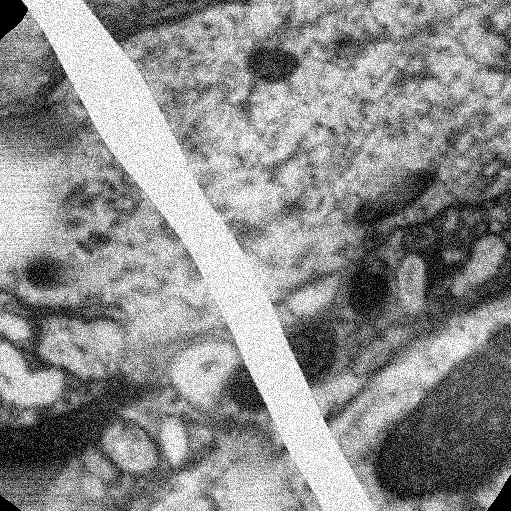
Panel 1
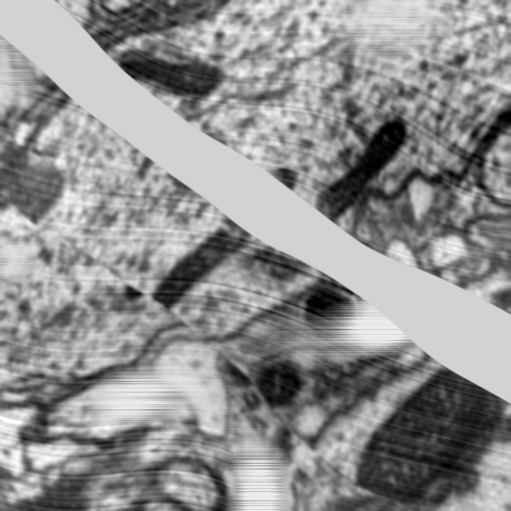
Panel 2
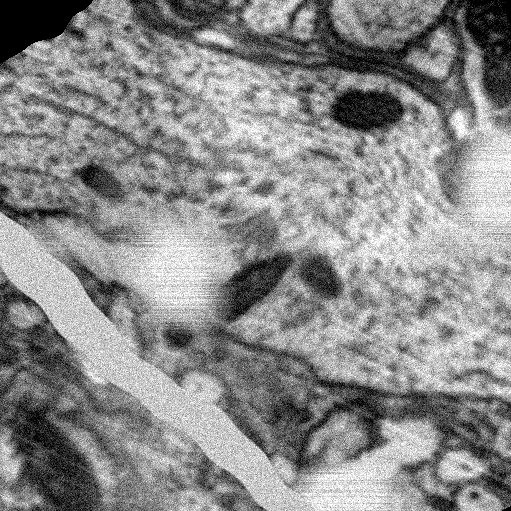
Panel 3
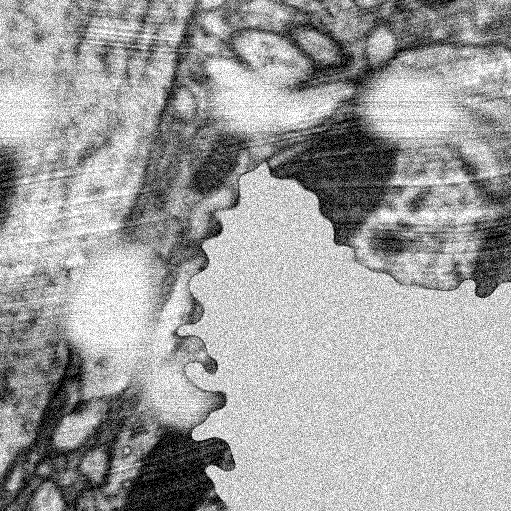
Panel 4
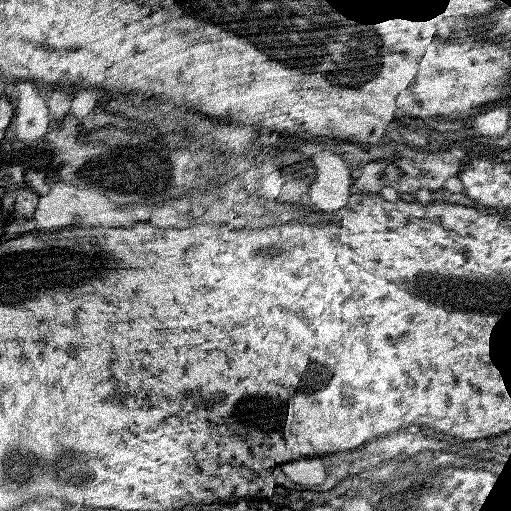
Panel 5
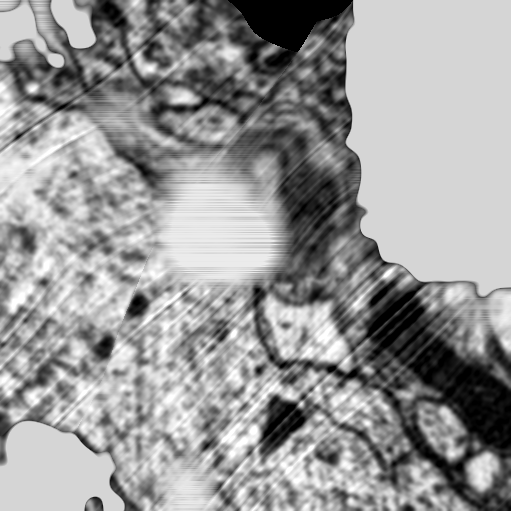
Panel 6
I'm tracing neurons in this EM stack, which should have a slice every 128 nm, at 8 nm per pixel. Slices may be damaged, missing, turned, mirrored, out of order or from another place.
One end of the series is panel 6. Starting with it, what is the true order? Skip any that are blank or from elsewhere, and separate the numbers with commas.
6, 3, 2, 1, 5, 4

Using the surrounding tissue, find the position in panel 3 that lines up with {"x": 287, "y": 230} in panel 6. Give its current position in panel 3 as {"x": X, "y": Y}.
{"x": 188, "y": 347}

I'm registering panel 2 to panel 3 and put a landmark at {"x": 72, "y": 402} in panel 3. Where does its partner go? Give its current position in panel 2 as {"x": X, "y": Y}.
{"x": 399, "y": 386}

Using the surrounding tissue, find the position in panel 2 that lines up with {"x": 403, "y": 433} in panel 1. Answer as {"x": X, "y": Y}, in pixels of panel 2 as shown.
{"x": 383, "y": 443}

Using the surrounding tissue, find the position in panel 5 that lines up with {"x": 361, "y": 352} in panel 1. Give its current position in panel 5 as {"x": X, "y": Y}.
{"x": 194, "y": 131}

